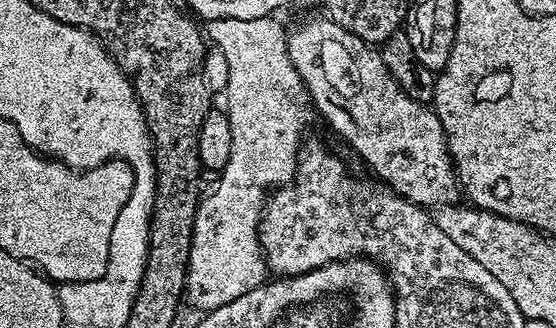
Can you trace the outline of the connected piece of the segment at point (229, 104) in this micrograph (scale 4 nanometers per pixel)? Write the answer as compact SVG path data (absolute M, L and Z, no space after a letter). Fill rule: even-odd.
M273 16L255 20L210 18L207 22L208 41L227 56L227 68L231 68L229 83L223 92L223 109L229 115L231 152L226 166L216 175L217 183L209 198L202 197L198 201L193 221L184 297L195 309L201 310L197 312L223 308L223 304L247 296L247 292L266 281L265 252L259 244L257 225L261 222L261 211L265 209L270 191L284 187L281 186L284 182L292 183L297 172L297 160L303 149L301 133L305 130L305 106L301 103L303 87L289 59L286 27L281 27L275 19Z

